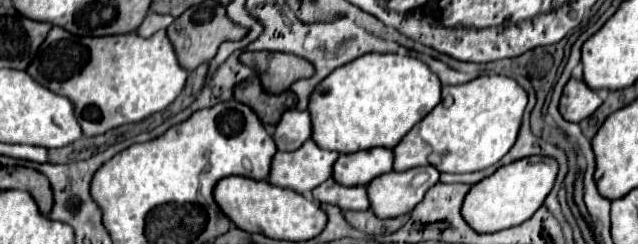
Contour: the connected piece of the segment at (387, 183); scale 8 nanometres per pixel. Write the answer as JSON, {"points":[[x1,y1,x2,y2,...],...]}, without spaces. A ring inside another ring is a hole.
{"points":[[433,166,425,168,413,168,407,172,387,172,385,176,379,176,379,180,369,182,367,192,371,200,371,210,379,218,395,218,401,214,409,214,425,196,433,184,439,182,439,170],[427,172,429,180,415,188,411,186,411,180,419,174]]}

